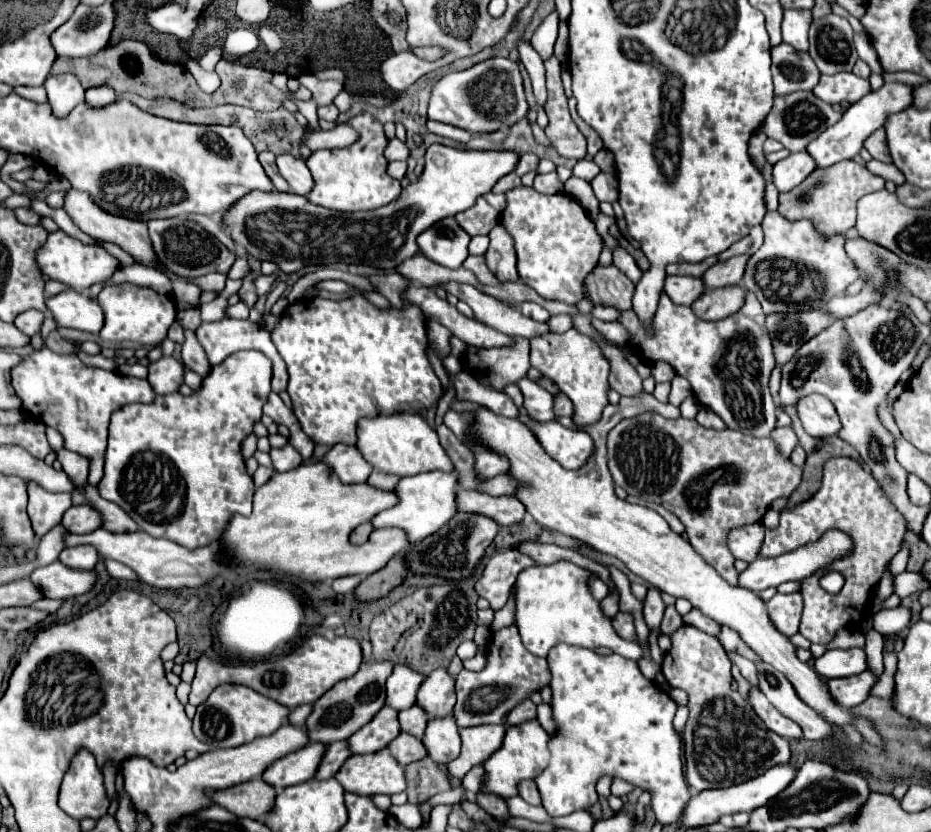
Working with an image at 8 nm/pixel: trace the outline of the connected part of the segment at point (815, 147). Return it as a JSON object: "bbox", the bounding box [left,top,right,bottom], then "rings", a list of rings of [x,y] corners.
{"bbox":[807,82,913,168],"rings":[[[885,82],[879,90],[871,90],[867,96],[863,96],[859,102],[855,102],[845,114],[843,118],[829,126],[825,132],[821,132],[809,146],[807,152],[815,158],[819,168],[825,166],[833,166],[841,160],[851,160],[859,154],[865,138],[869,134],[873,134],[877,128],[881,128],[885,124],[887,114],[891,112],[899,112],[907,106],[913,104],[913,86],[911,84],[903,84],[903,82]]]}

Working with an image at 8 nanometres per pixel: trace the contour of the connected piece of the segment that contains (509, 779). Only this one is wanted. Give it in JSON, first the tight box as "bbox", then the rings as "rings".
{"bbox":[479,720,549,800],"rings":[[[529,720],[519,726],[509,726],[503,746],[487,762],[483,762],[485,778],[483,778],[479,792],[499,796],[503,800],[517,796],[517,784],[521,780],[537,778],[547,768],[547,762],[549,762],[547,742],[549,742],[549,734],[541,728],[541,724],[537,720]]]}

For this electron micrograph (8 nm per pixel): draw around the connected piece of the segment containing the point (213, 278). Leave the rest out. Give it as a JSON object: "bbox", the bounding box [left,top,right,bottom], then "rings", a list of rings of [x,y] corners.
{"bbox":[187,272,227,294],"rings":[[[213,272],[213,274],[205,274],[203,278],[187,278],[191,284],[199,286],[201,290],[211,290],[211,292],[217,292],[221,294],[223,288],[225,288],[225,280],[227,276],[225,274],[219,274],[219,272]]]}

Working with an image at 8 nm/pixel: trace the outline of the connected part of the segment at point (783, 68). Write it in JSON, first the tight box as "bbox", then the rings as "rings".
{"bbox":[771,44,819,96],"rings":[[[779,44],[771,48],[771,56],[775,96],[793,94],[799,90],[813,90],[819,82],[819,70],[809,54],[797,52],[793,46],[787,44]]]}

